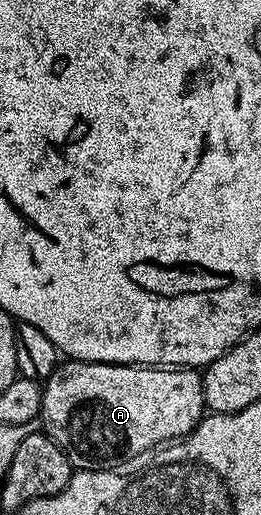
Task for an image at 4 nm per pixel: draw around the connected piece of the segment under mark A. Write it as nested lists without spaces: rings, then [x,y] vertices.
[[[71,360],[59,363],[52,375],[44,381],[42,389],[42,411],[40,413],[40,424],[47,436],[55,440],[60,450],[70,460],[75,469],[83,472],[104,472],[117,469],[125,460],[138,456],[141,452],[149,453],[159,446],[165,446],[175,440],[181,440],[197,426],[204,413],[207,411],[202,389],[202,376],[192,368],[168,368],[165,366],[131,366],[128,364],[93,364],[87,360]]]

